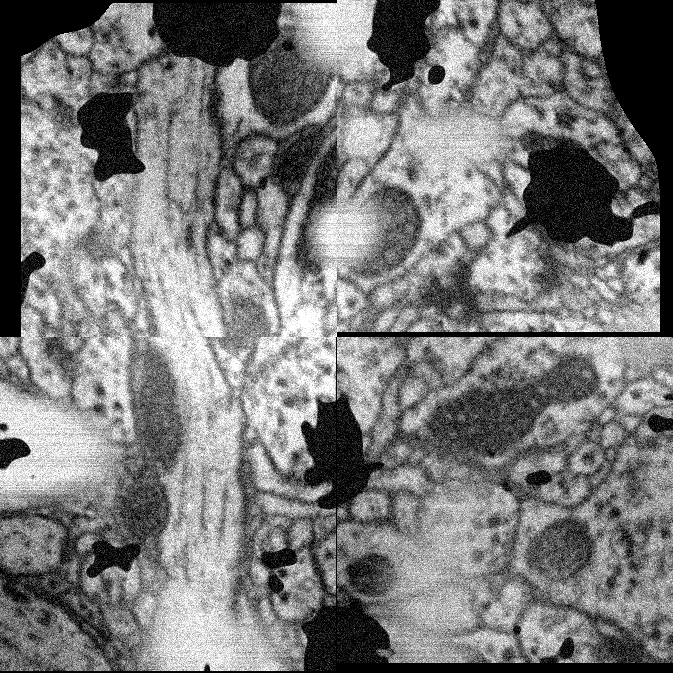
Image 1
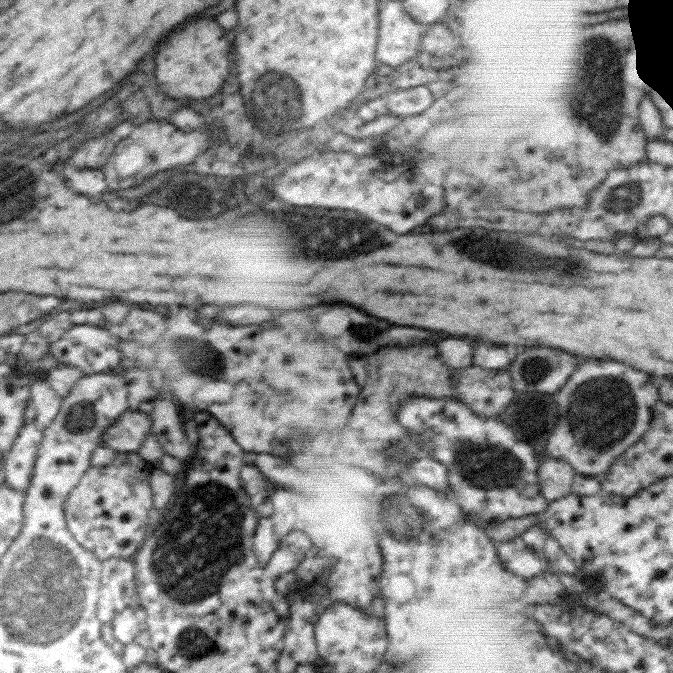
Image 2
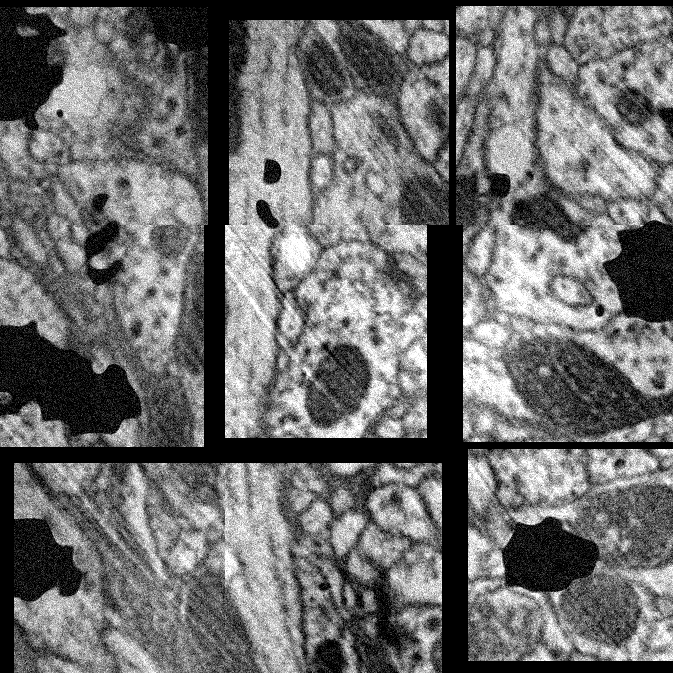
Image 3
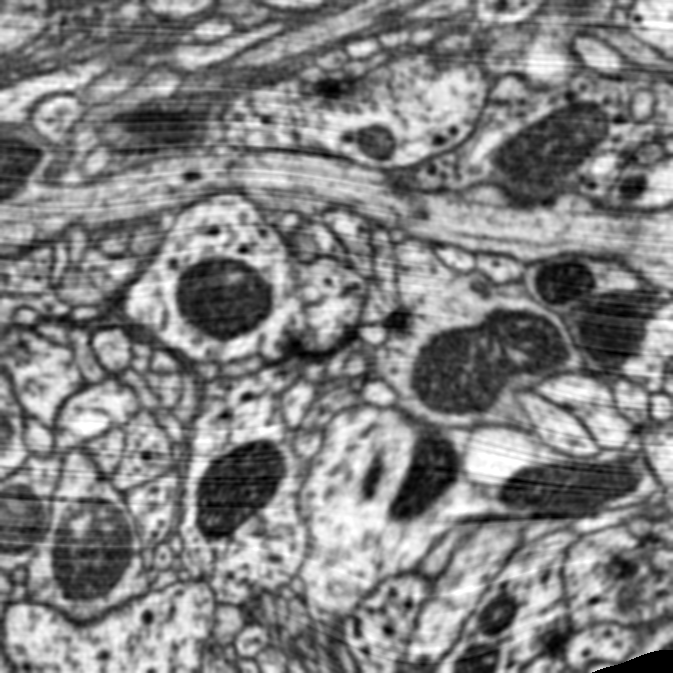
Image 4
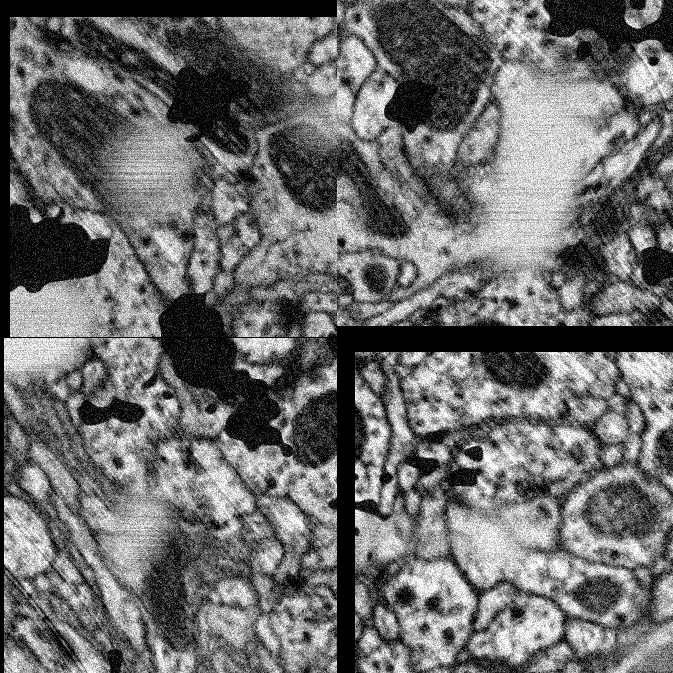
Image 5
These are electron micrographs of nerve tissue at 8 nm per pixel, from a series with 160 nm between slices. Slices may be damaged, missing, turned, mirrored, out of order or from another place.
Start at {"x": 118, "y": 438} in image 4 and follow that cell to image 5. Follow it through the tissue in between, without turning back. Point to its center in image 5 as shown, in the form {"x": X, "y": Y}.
{"x": 533, "y": 521}

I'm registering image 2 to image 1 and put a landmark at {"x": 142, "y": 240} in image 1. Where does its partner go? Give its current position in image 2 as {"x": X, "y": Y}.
{"x": 482, "y": 246}

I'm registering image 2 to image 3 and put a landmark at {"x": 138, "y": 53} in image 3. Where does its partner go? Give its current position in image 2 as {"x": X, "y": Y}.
{"x": 577, "y": 197}

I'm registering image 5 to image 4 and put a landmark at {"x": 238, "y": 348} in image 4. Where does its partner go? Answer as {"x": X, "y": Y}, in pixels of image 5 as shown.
{"x": 371, "y": 412}

